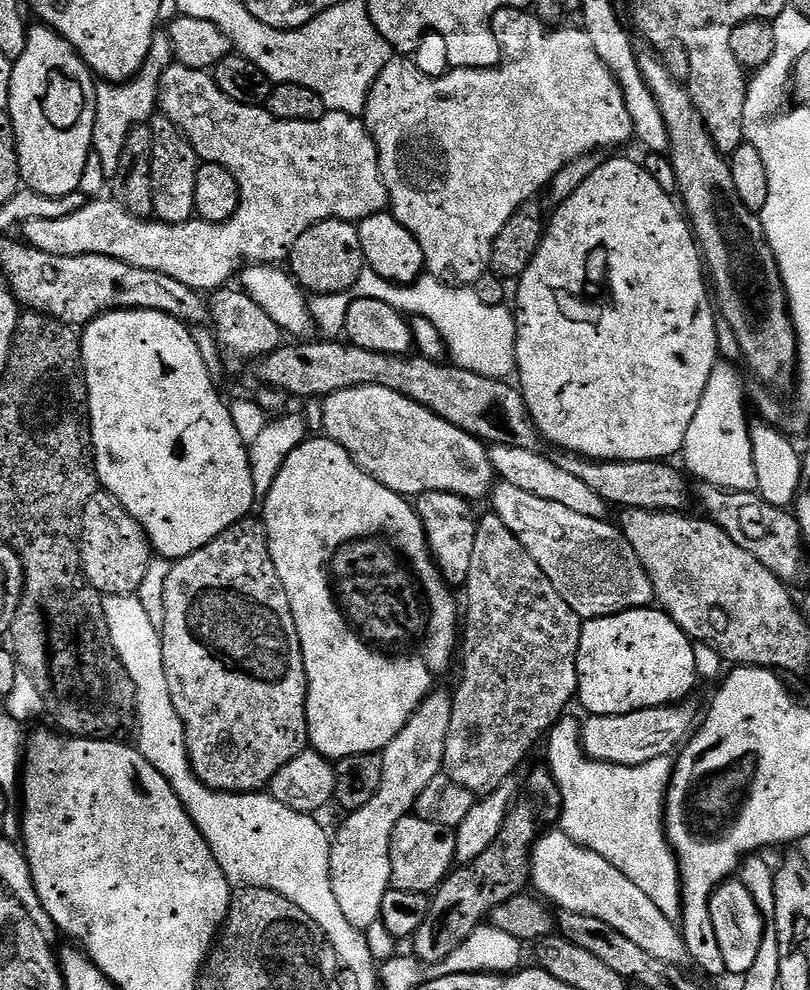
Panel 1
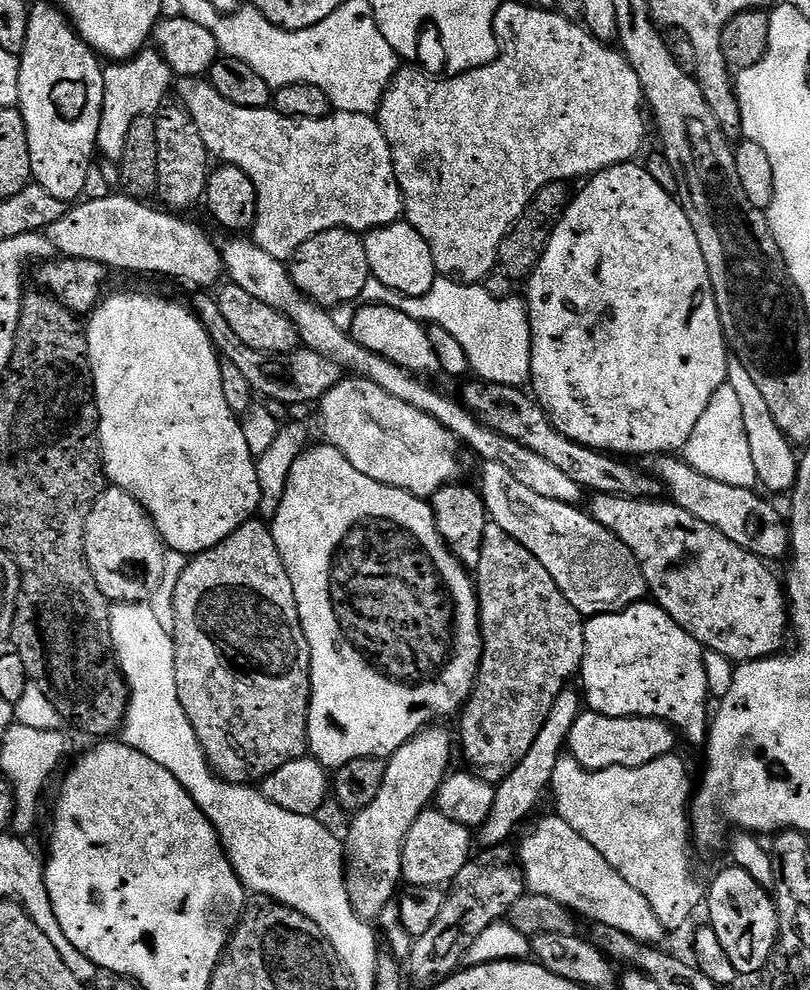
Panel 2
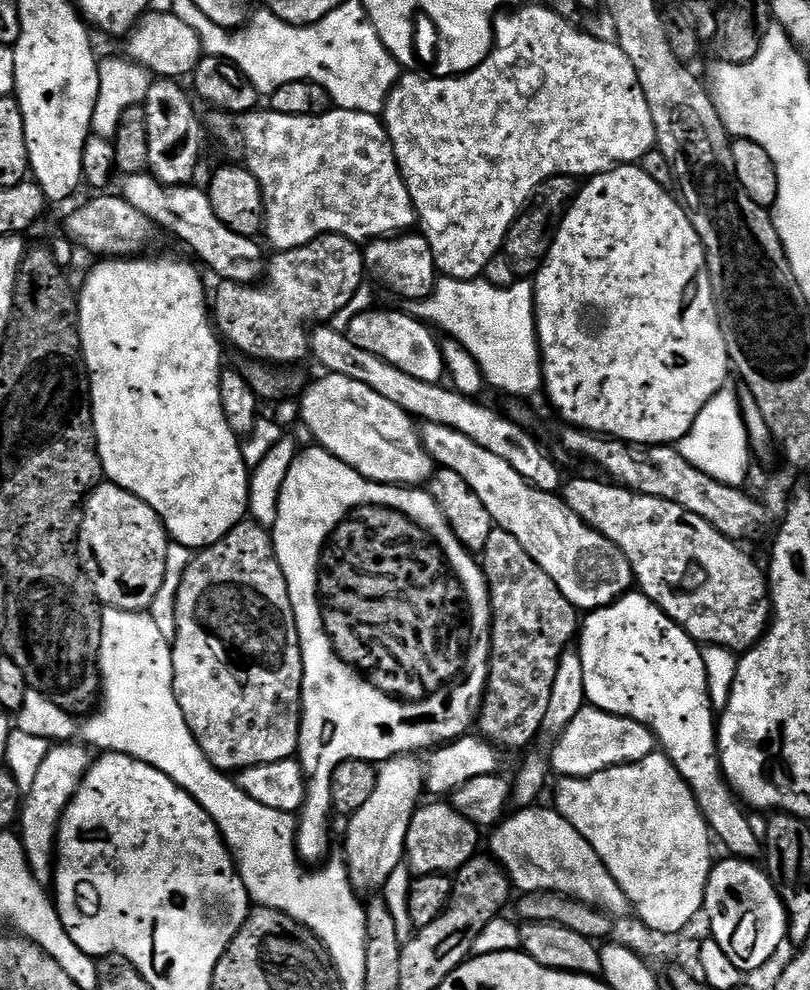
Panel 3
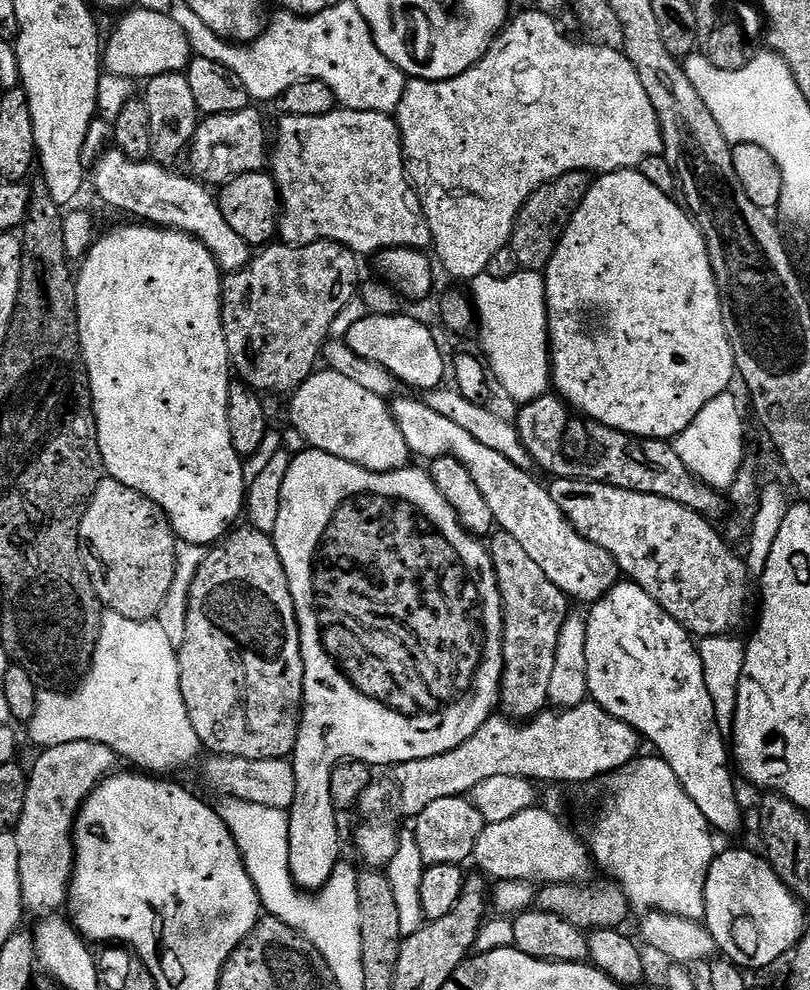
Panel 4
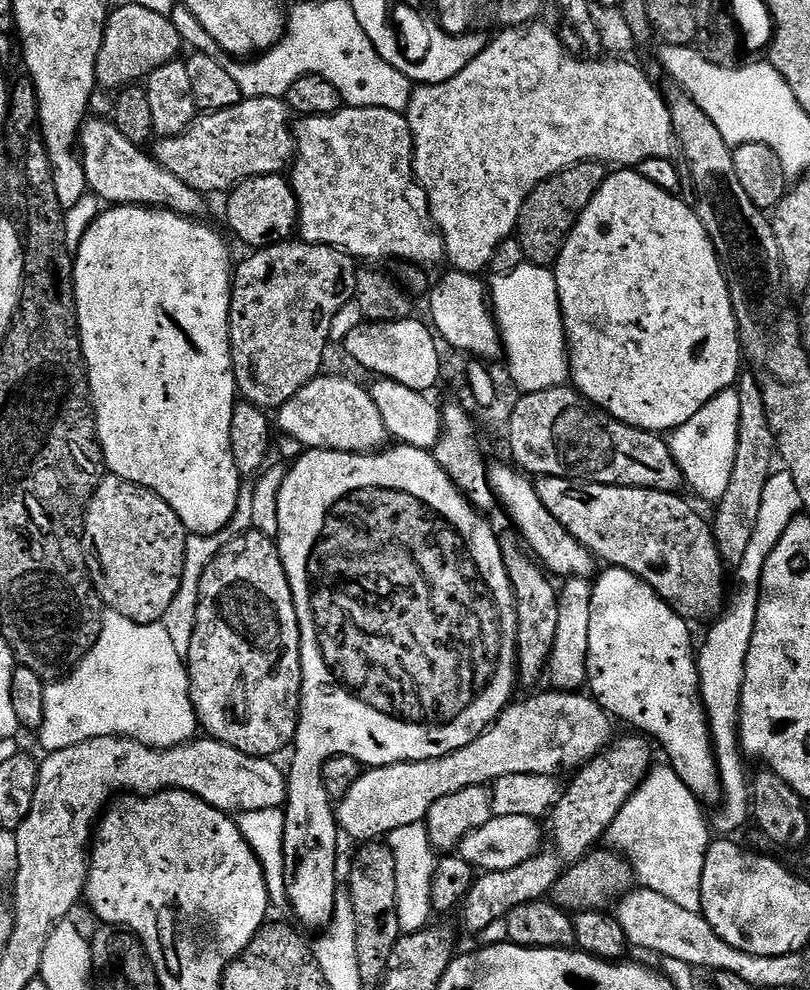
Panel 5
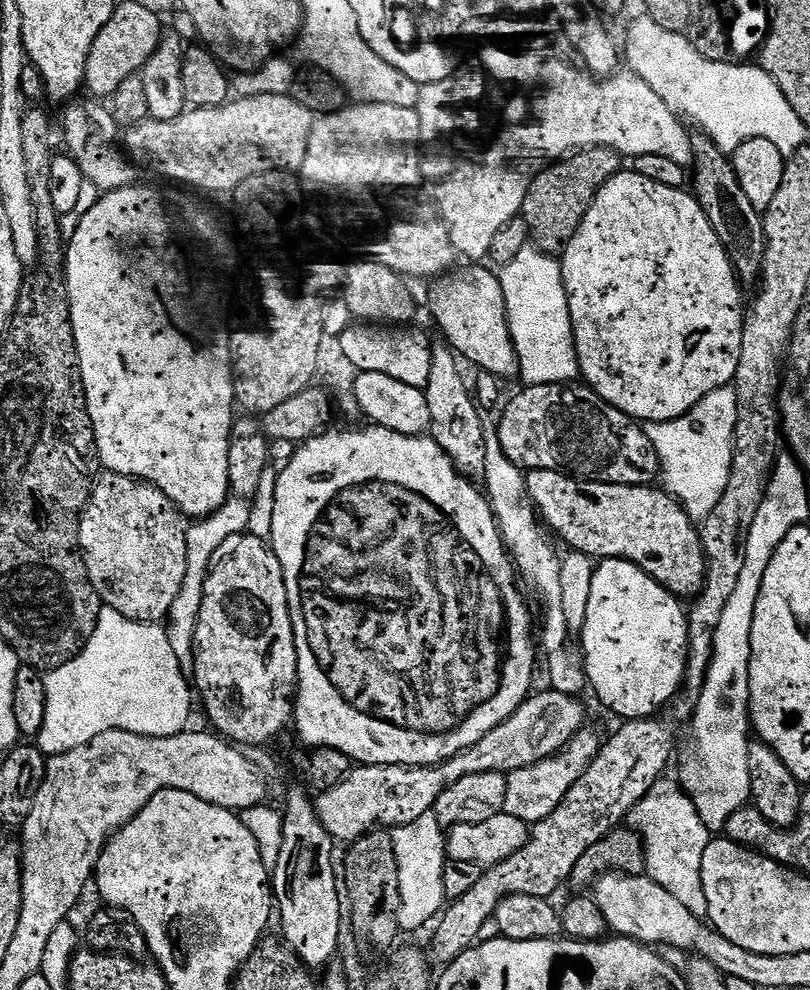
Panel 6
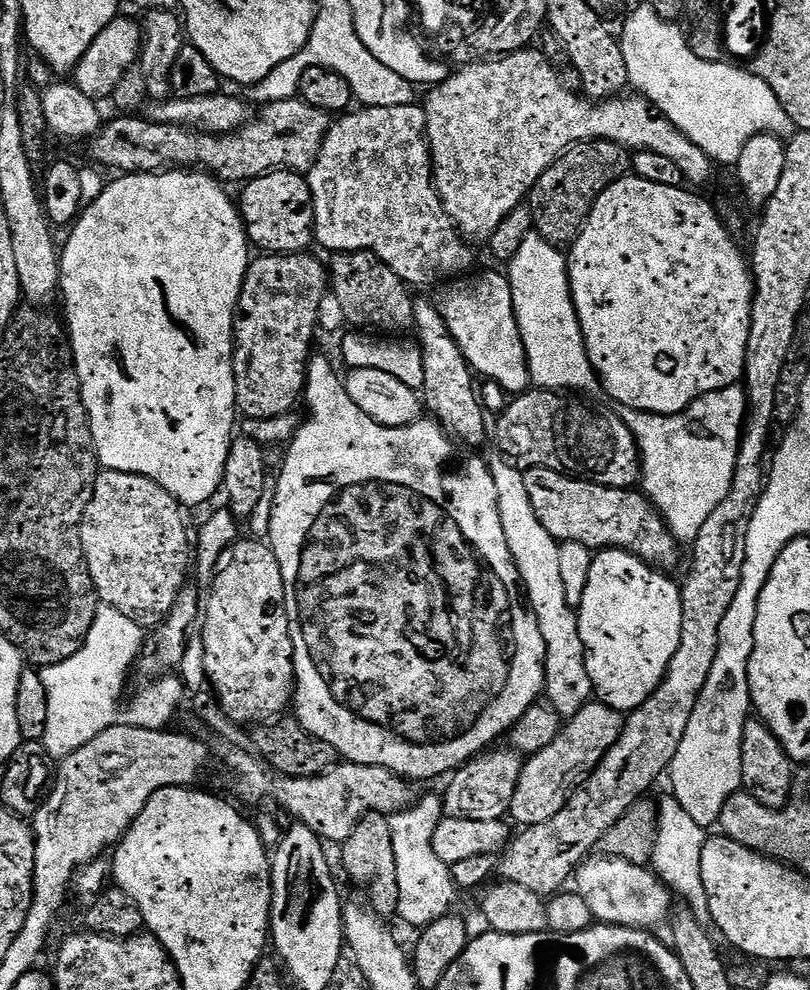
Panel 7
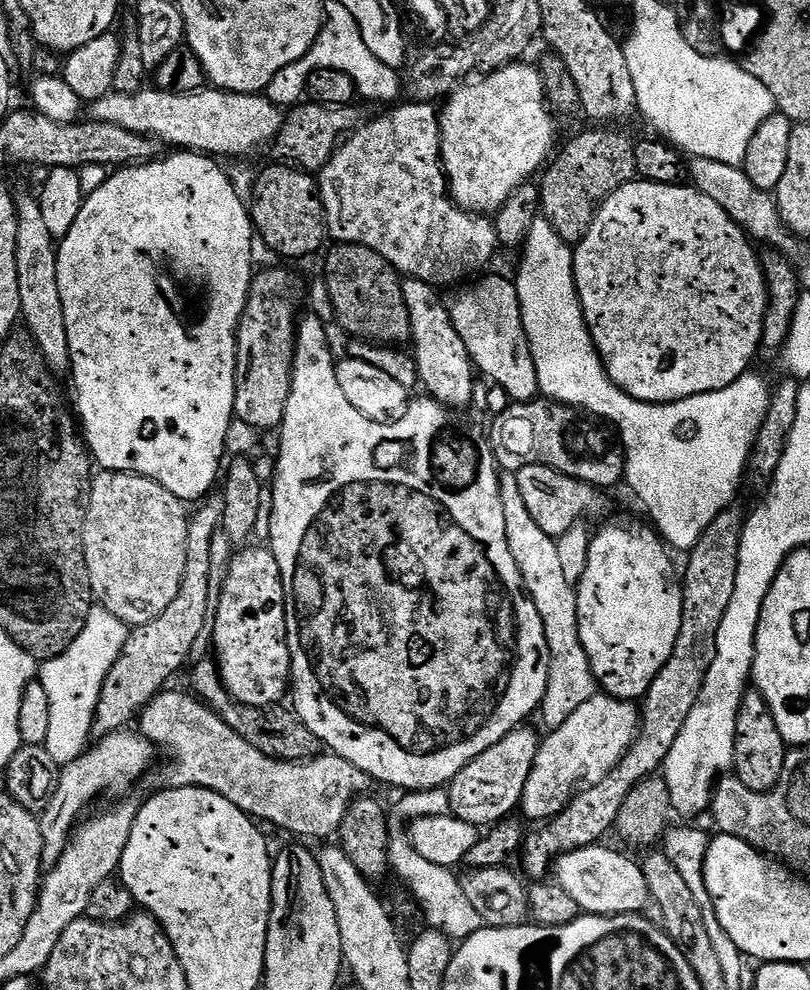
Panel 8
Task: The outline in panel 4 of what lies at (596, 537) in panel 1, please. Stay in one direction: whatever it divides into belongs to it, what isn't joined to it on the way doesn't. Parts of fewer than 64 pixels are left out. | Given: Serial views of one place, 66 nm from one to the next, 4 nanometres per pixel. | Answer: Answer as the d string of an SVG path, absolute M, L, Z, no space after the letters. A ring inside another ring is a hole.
M401 395L391 401L392 417L396 419L398 430L402 430L402 438L406 438L406 446L413 457L425 456L428 462L440 456L453 456L470 470L470 478L482 490L482 498L486 498L490 506L490 514L494 514L499 531L511 534L542 566L546 578L563 590L565 596L576 600L595 602L621 583L622 573L618 562L602 546L594 546L558 510L558 502L548 492L547 487L535 480L532 472L524 472L510 458L502 458L494 450L482 446L472 435L466 434L462 426L450 422L450 418L442 418L442 414L430 410L423 399ZM401 399L401 400L400 400ZM576 599L576 600L575 600Z

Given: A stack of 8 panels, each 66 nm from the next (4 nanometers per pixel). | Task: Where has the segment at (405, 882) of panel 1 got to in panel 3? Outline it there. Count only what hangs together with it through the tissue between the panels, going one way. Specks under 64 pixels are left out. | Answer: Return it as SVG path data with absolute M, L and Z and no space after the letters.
M448 802L425 803L417 807L410 822L410 830L406 834L404 843L404 859L413 877L425 876L426 874L455 874L460 871L460 867L466 862L470 862L472 857L477 855L480 844L481 829L470 823L457 808L453 808Z

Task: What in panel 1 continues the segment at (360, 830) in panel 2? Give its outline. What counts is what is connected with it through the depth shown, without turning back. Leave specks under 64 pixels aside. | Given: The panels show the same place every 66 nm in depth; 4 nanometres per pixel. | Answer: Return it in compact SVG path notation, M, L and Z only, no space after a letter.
M434 690L424 699L420 708L408 720L399 734L384 747L382 753L382 786L378 794L362 806L362 810L349 812L343 818L344 825L334 832L332 842L332 882L334 895L338 898L339 907L346 914L347 921L356 928L369 930L377 927L380 919L380 907L392 887L392 836L404 816L409 815L416 807L416 799L426 790L436 776L441 775L446 754L446 734L450 731L450 714L452 713L452 696L449 693Z

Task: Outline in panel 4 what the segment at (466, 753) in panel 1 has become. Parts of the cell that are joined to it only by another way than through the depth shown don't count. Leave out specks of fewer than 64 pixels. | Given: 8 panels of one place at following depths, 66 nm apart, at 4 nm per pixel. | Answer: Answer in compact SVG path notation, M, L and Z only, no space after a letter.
M493 531L487 546L504 607L504 673L499 707L503 715L517 722L527 722L549 707L547 690L553 675L558 636L570 611L570 600L562 589L546 578L542 566L526 554L525 548L511 534Z

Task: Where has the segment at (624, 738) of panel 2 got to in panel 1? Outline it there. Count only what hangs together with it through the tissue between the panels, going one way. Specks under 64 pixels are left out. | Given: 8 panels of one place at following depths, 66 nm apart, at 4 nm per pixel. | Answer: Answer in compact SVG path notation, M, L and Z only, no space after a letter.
M688 706L643 708L617 716L588 716L580 730L580 743L584 746L584 753L591 760L622 766L638 766L654 758L672 756L689 739L694 728L692 712L684 707Z

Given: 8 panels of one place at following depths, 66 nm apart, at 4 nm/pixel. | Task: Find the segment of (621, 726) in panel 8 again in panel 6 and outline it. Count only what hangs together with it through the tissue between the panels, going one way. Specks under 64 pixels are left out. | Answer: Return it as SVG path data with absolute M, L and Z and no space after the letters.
M585 726L558 754L537 764L507 773L503 812L518 818L523 824L529 826L550 818L550 814L558 810L558 802L566 798L566 790L570 790L570 786L574 786L574 782L578 782L578 778L586 774L586 766L594 762L601 743L602 736L599 736L591 726Z

